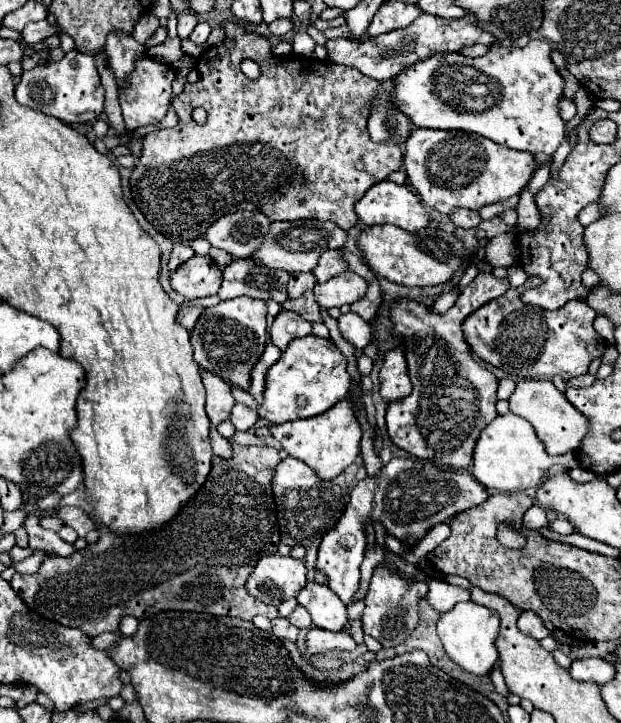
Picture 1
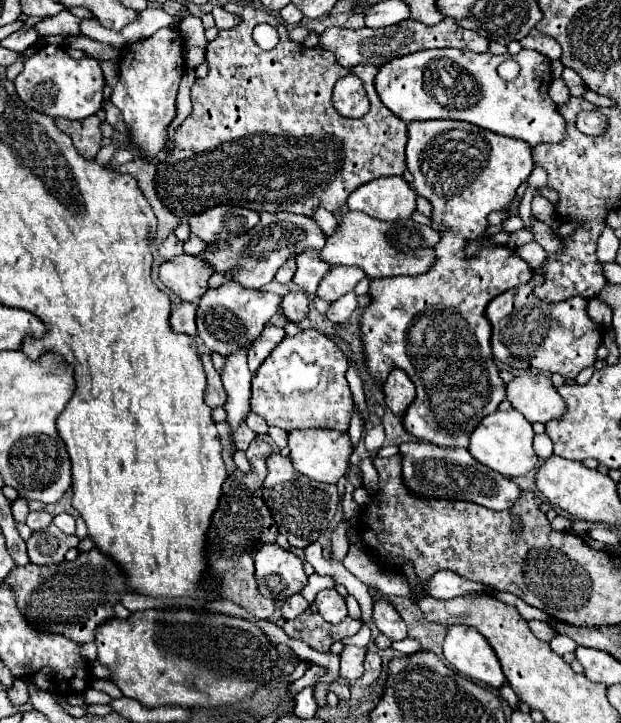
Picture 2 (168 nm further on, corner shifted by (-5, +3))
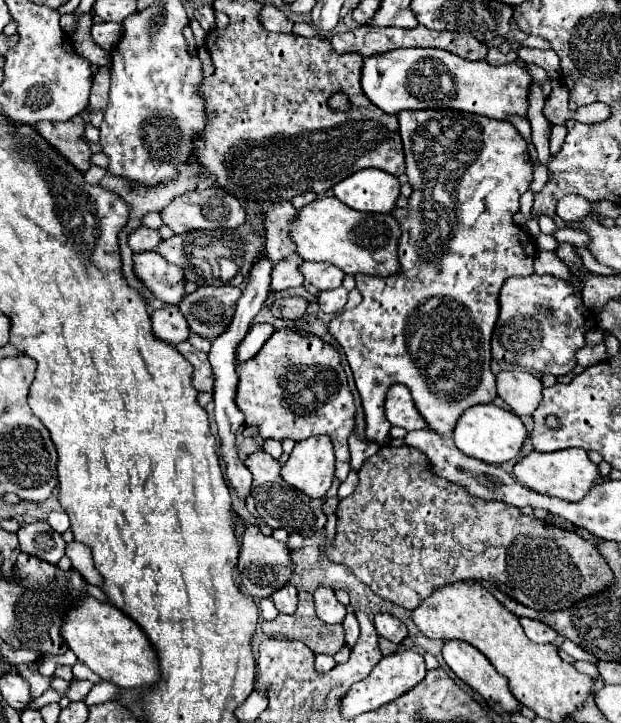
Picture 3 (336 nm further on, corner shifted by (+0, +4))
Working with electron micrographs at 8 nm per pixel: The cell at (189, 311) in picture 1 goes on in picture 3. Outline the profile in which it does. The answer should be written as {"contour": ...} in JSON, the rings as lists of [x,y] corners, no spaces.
{"contour":[[[165,305],[163,309],[153,311],[151,325],[153,325],[155,337],[159,337],[161,341],[167,341],[171,345],[177,345],[179,341],[187,341],[189,333],[191,333],[187,329],[187,321],[185,321],[183,313],[179,313],[177,305]]]}

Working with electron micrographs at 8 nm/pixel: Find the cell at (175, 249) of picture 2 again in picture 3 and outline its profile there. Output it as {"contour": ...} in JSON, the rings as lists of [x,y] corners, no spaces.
{"contour":[[[141,227],[129,235],[129,247],[137,253],[139,251],[153,251],[155,245],[159,245],[159,243],[163,243],[161,235],[153,229],[147,229],[147,227]]]}

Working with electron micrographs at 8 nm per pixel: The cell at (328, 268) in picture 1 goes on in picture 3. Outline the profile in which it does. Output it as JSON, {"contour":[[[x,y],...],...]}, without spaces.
{"contour":[[[291,255],[291,257],[283,259],[279,265],[275,265],[275,269],[271,273],[271,289],[281,291],[281,289],[289,289],[289,287],[301,287],[305,281],[303,275],[299,273],[301,263],[303,263],[303,259],[299,255]]]}

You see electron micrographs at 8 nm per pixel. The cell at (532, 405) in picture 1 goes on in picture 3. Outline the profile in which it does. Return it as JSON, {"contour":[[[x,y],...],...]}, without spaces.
{"contour":[[[501,371],[497,375],[497,395],[519,417],[533,415],[543,399],[543,383],[527,371]]]}

